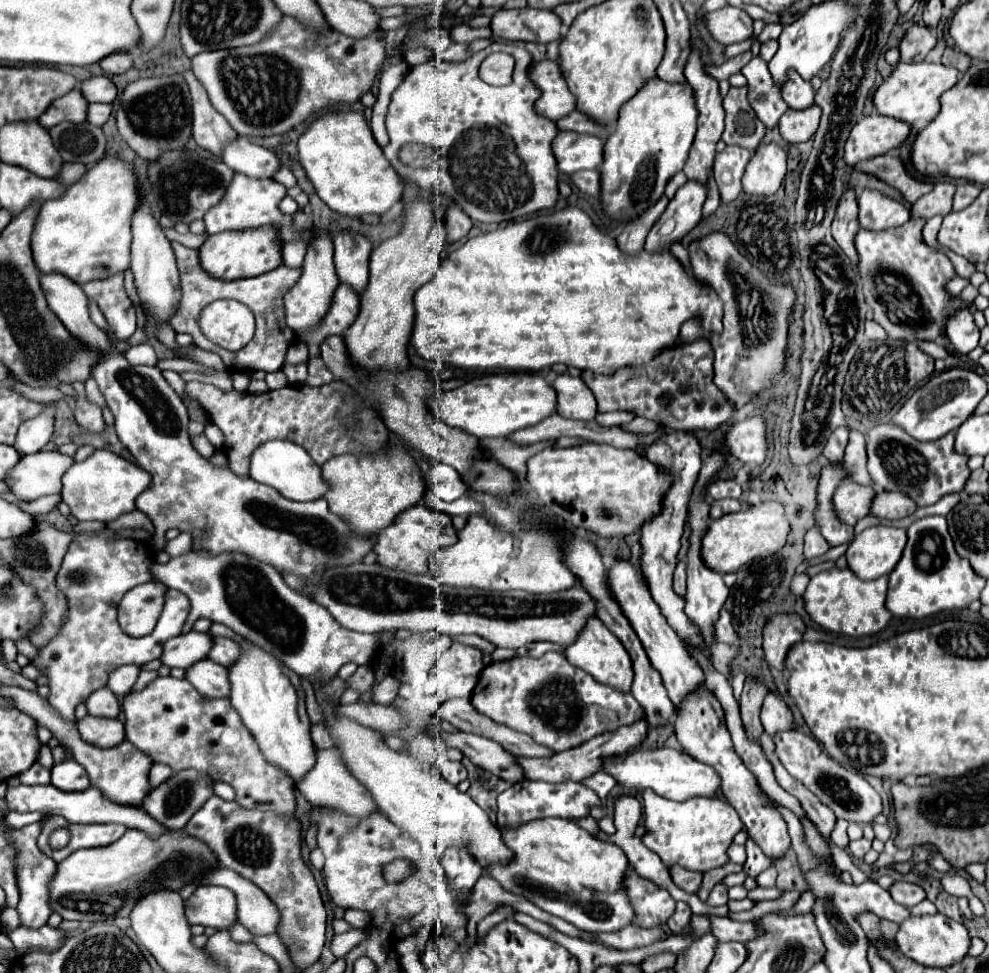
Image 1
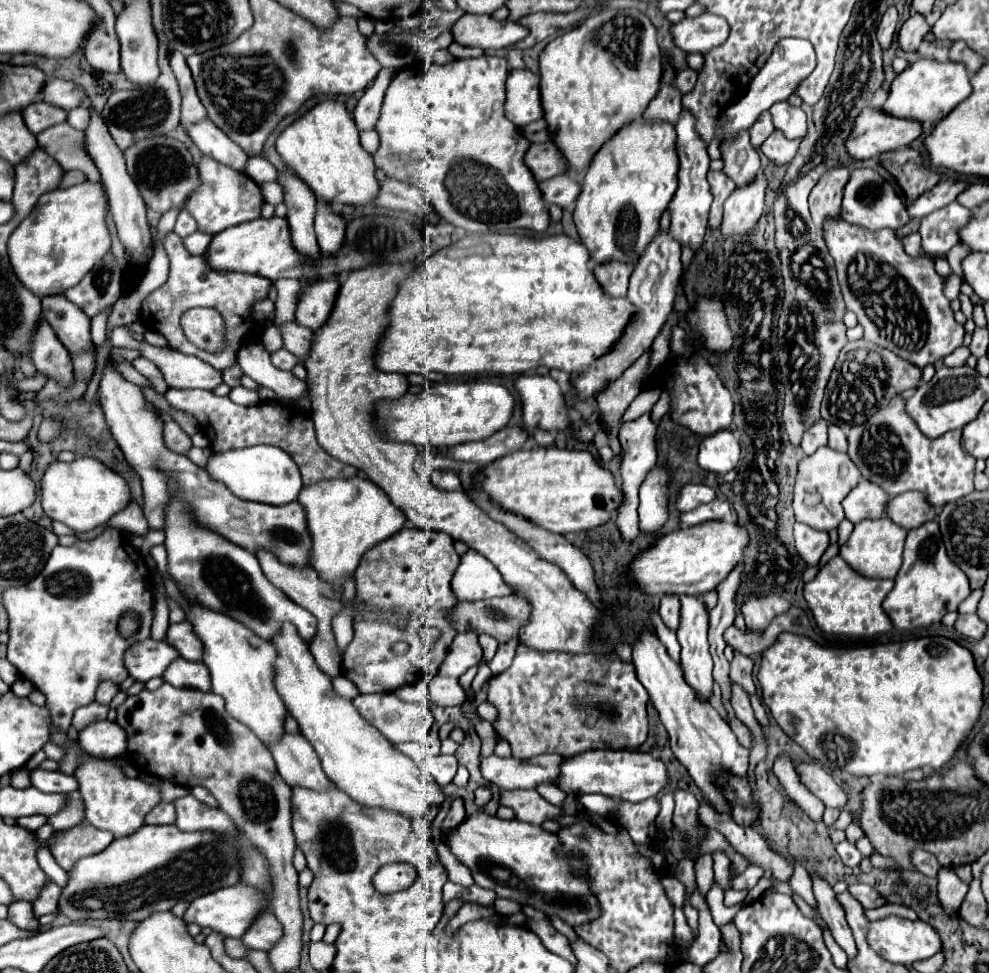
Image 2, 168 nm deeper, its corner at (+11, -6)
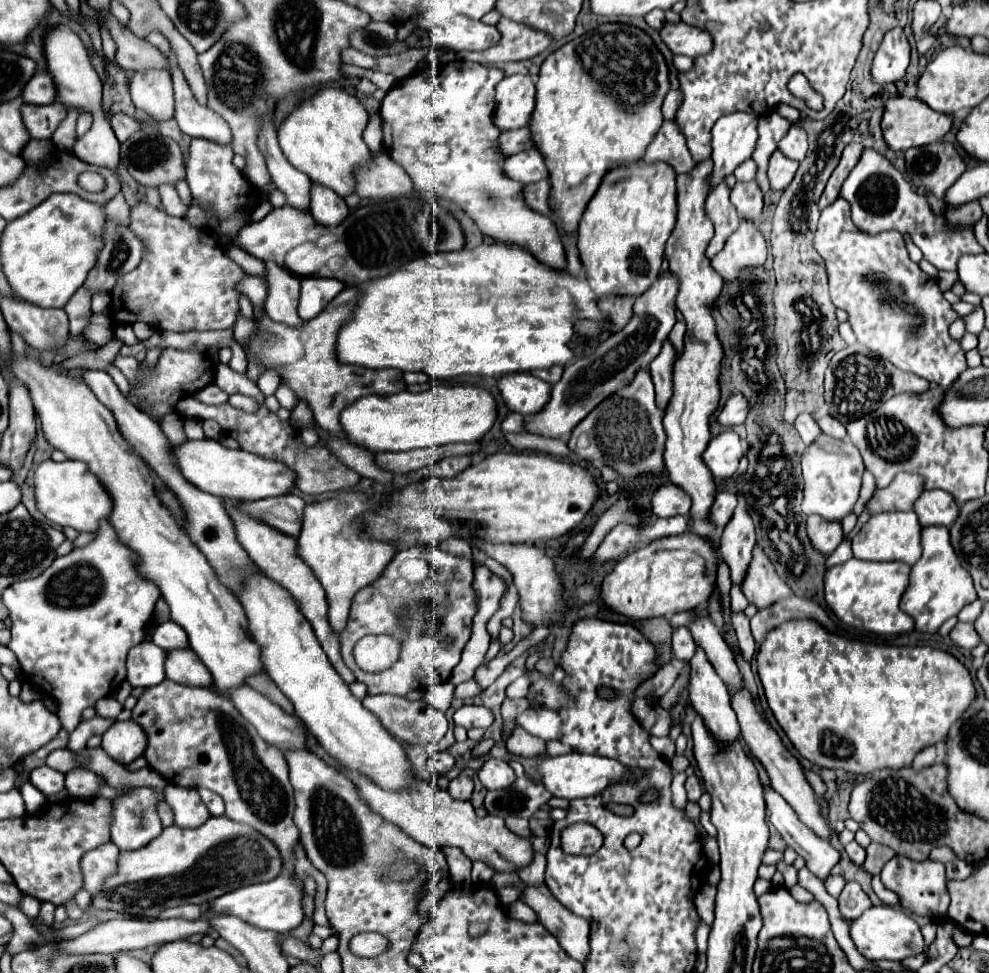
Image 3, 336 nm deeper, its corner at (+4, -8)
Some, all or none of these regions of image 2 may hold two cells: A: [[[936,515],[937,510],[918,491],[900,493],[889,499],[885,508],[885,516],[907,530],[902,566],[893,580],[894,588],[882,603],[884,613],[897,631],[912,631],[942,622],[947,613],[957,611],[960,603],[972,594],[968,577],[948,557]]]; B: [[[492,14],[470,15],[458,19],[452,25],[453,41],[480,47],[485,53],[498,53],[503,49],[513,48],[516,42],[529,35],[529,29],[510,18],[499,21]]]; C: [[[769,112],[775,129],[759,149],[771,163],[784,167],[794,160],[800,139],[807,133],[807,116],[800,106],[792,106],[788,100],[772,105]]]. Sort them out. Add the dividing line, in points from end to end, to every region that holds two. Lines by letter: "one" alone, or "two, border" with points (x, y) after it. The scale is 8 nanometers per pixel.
A: two, border (935, 519), (926, 520), (922, 524), (907, 530)
B: one
C: two, border (775, 128), (789, 139), (799, 139)

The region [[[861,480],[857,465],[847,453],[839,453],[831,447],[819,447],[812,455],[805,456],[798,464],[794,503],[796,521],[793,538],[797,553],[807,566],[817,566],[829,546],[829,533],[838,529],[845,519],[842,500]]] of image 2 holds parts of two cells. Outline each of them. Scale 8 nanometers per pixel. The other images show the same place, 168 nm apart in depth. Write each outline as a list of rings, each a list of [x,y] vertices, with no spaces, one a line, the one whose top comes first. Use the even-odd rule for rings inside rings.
[[[819,447],[812,455],[805,456],[798,464],[796,487],[794,487],[794,503],[792,507],[796,509],[796,521],[809,525],[809,528],[831,533],[833,529],[838,529],[841,521],[845,519],[842,500],[848,496],[852,488],[861,480],[861,474],[857,465],[850,460],[847,453],[839,453],[831,447]]]
[[[797,522],[793,527],[793,538],[795,549],[807,566],[817,566],[829,546],[829,533]]]

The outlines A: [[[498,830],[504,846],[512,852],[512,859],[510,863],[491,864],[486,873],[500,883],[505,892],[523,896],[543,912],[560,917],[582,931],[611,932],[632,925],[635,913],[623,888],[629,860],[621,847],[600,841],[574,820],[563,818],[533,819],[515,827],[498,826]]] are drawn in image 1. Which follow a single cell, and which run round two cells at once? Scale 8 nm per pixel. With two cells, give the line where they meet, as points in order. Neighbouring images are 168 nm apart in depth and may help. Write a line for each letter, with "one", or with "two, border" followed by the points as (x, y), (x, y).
A: one

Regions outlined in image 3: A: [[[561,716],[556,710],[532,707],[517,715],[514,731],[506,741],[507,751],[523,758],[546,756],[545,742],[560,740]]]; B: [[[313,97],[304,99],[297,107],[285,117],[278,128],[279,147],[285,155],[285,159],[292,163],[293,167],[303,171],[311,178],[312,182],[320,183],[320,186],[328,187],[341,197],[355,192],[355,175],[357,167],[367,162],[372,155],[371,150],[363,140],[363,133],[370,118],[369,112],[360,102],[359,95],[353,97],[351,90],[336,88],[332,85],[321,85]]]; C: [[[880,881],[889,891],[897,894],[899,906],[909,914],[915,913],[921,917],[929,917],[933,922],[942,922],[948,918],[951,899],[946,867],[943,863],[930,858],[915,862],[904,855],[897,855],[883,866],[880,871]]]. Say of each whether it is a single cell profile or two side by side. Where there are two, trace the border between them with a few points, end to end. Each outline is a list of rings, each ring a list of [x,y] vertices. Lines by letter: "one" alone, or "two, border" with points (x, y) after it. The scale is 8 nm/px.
A: two, border (517, 726), (521, 726), (545, 741)
B: one
C: one

